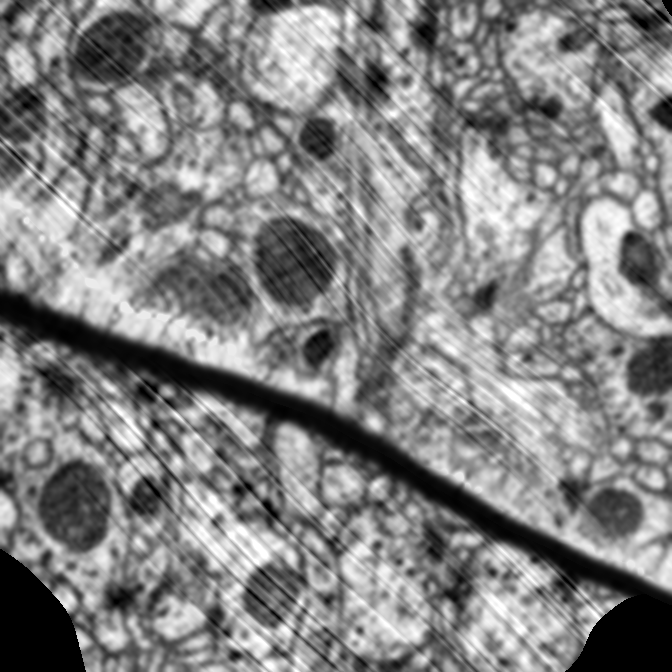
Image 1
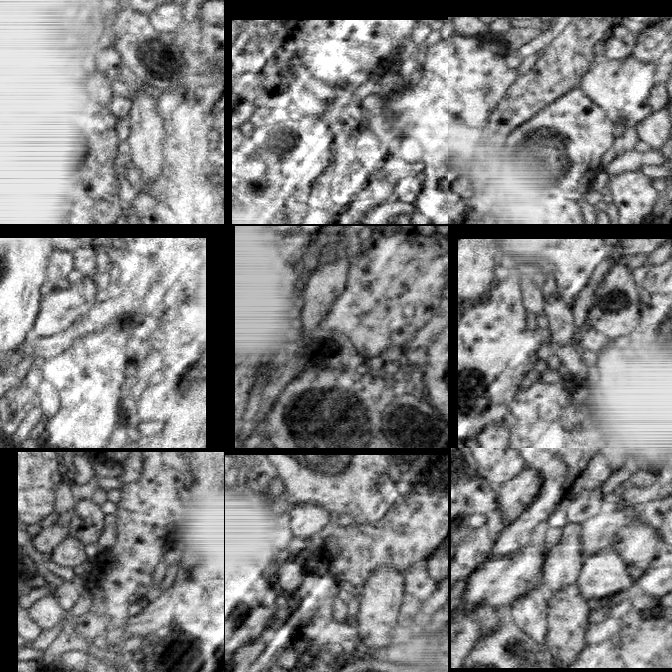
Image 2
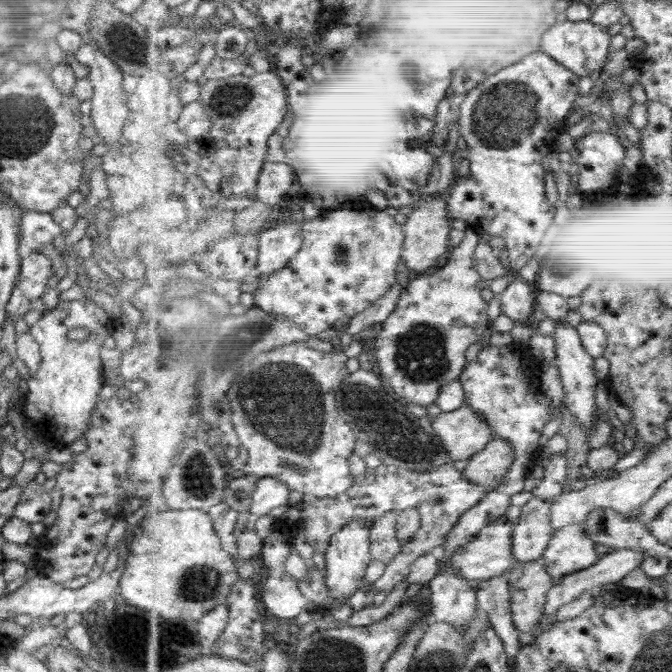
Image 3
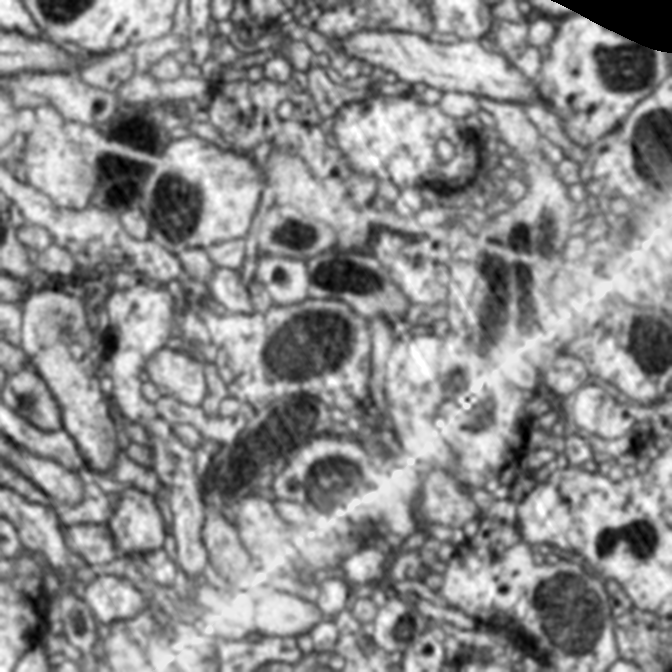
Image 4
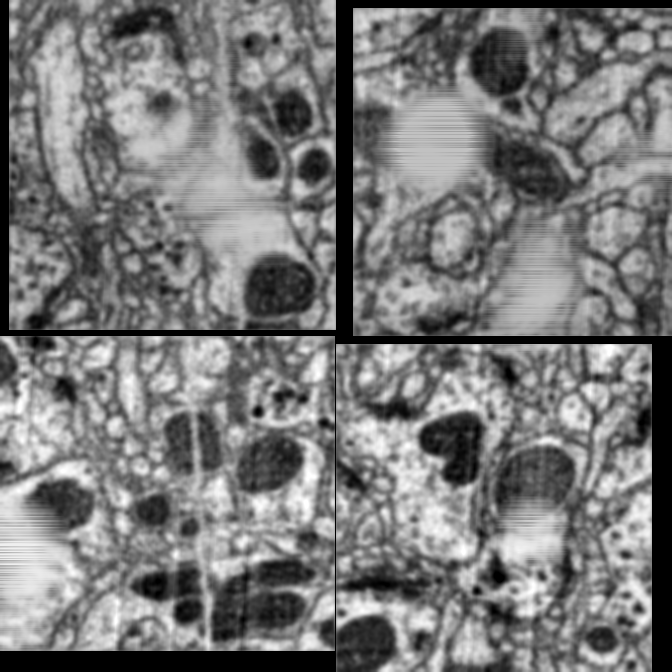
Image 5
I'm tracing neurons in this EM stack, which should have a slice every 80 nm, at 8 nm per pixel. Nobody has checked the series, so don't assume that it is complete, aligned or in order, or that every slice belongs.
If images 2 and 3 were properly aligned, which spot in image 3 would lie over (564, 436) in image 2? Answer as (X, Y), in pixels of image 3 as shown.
(517, 397)

